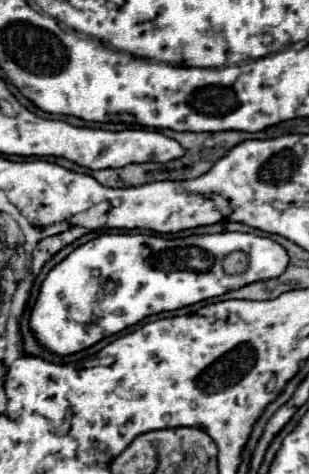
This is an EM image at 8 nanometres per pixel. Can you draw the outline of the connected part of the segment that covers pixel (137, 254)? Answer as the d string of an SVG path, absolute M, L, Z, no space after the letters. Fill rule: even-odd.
M224 232L164 240L152 234L104 234L78 246L48 272L30 314L30 330L38 346L58 356L70 356L138 324L146 316L210 300L258 280L278 278L288 262L288 252L278 242L256 234ZM234 250L244 250L254 258L248 272L230 276L222 270L222 260ZM92 270L100 270L98 280L90 276ZM108 282L116 284L114 298L108 294L100 300L100 290L104 292Z

